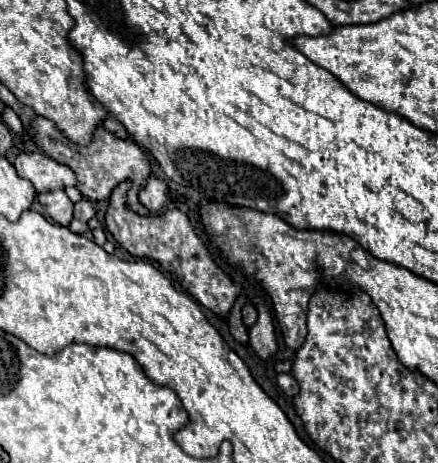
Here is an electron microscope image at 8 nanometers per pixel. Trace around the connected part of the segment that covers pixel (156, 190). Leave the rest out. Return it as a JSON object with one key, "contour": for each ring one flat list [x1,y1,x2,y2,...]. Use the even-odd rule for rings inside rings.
{"contour":[[148,178,146,184,144,184,144,188,142,188,140,194,138,194,140,204,144,204,144,206,150,208,150,210,160,210,160,208,164,208,164,204,166,204,170,198,172,198,172,196,170,196,170,192,168,192,168,186,166,186,162,180,158,180,158,178]]}

